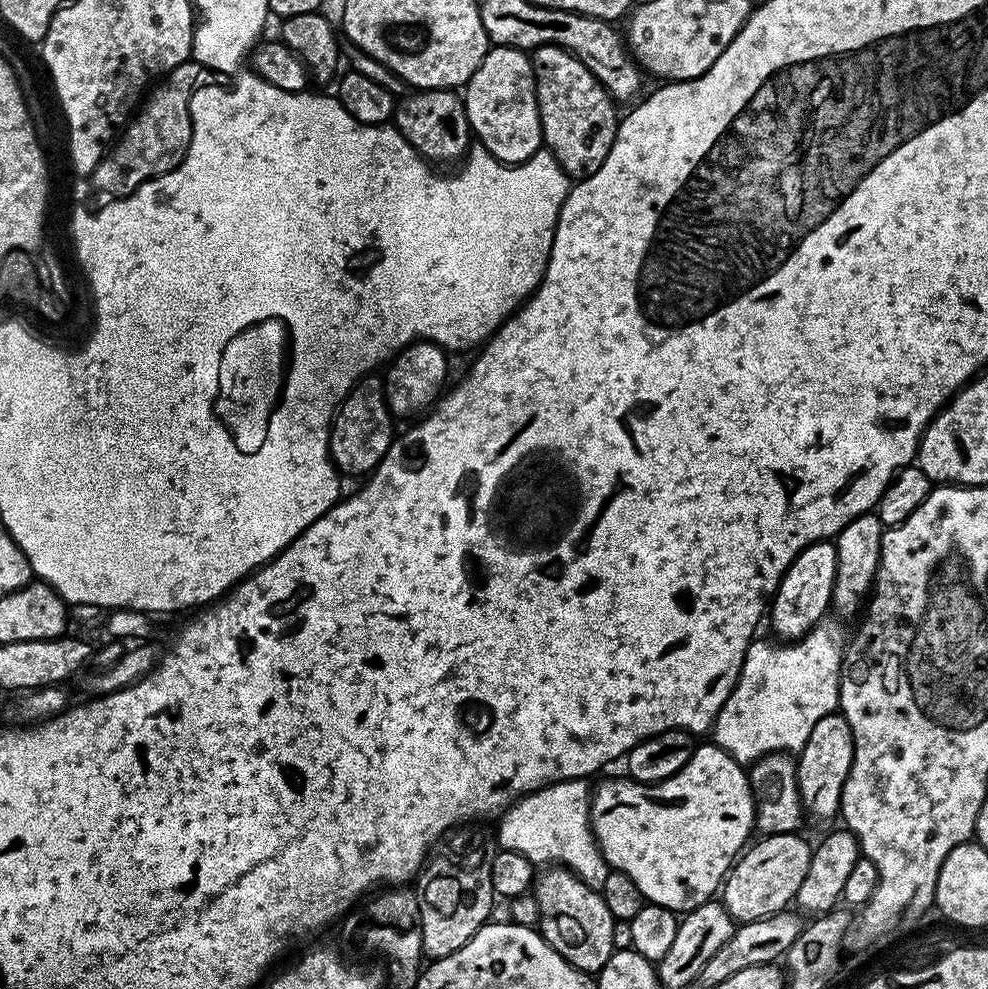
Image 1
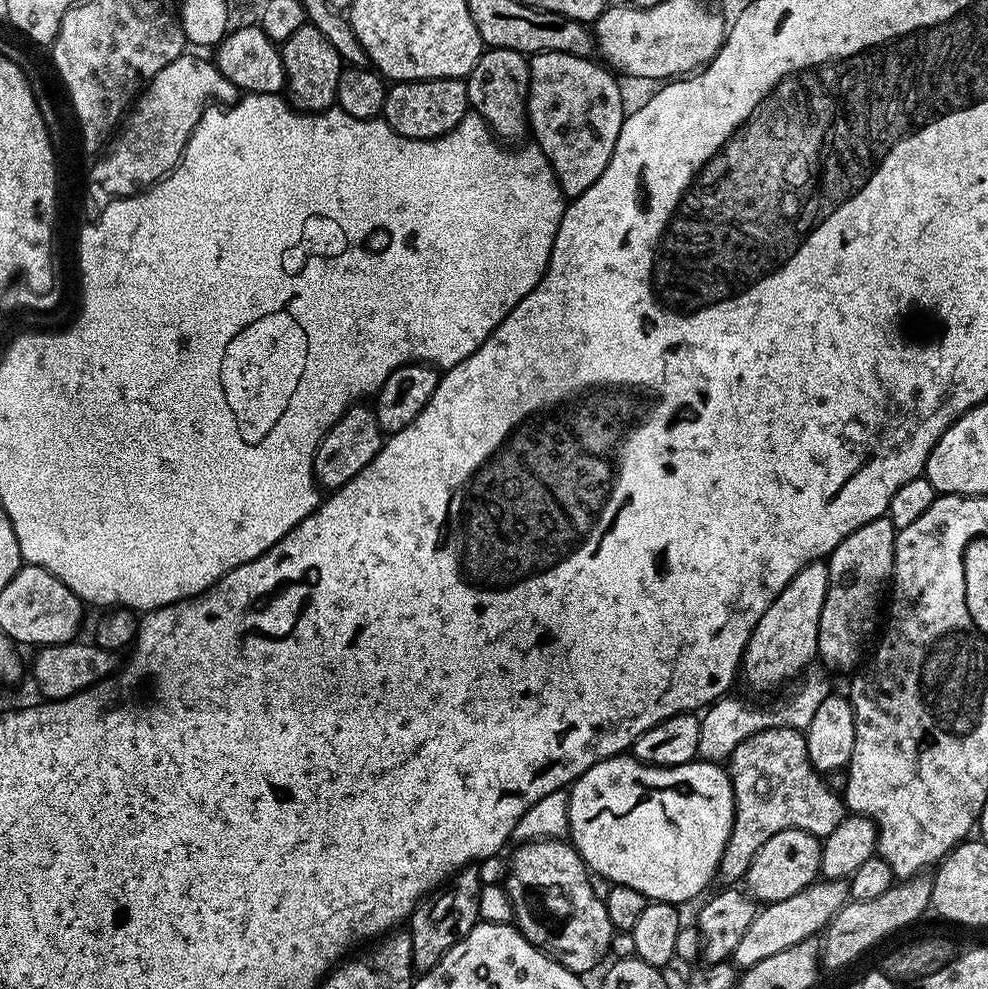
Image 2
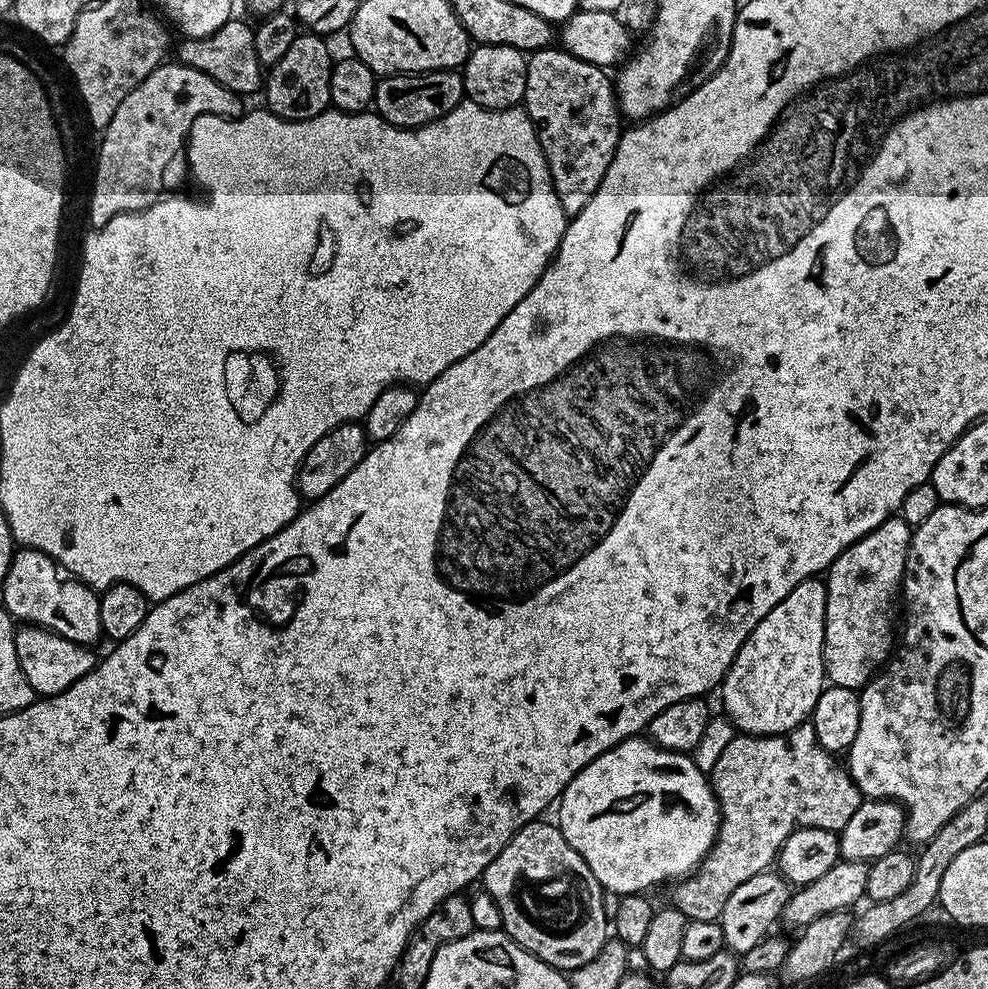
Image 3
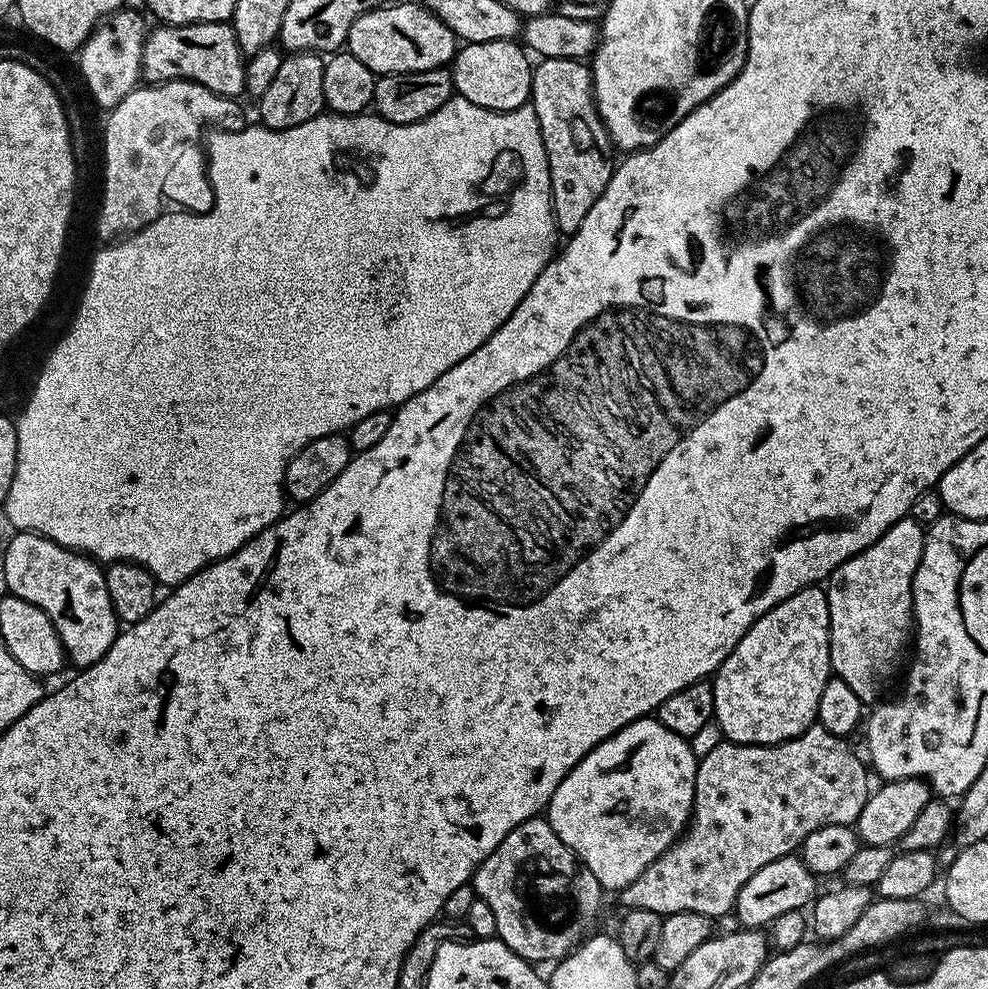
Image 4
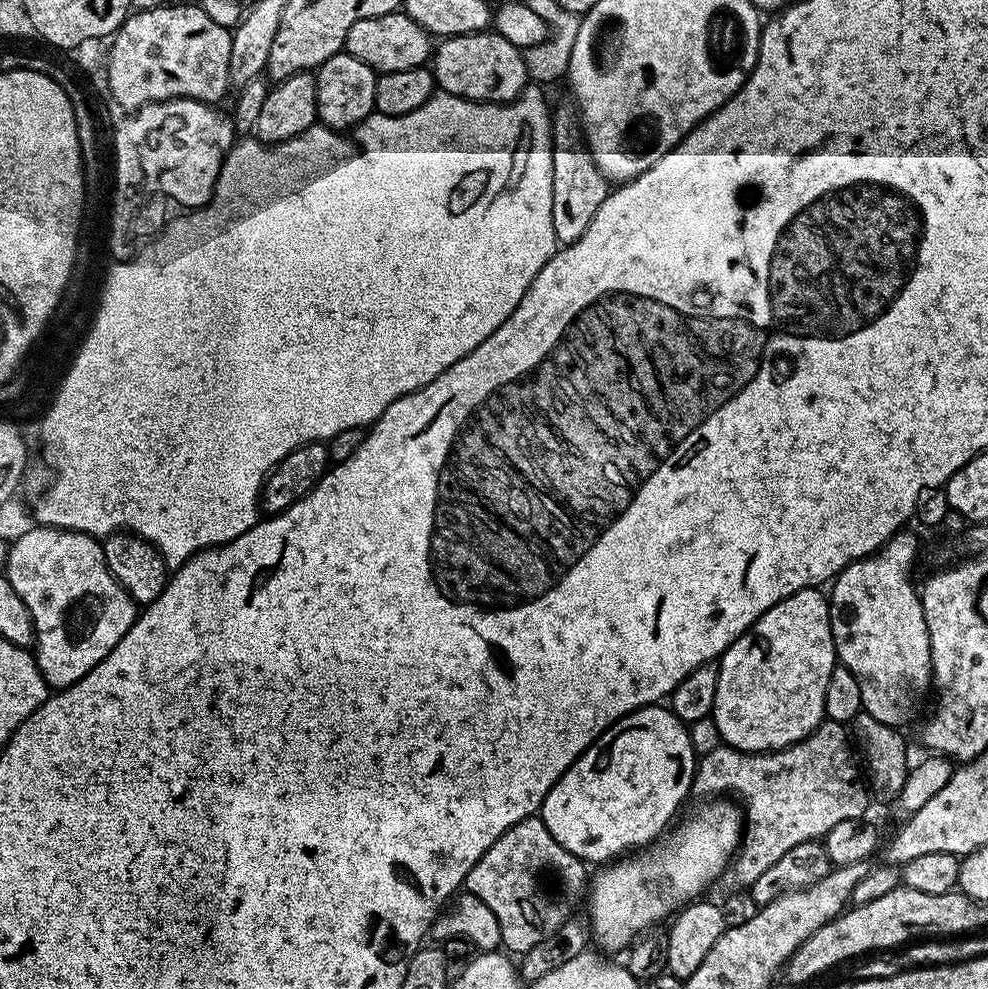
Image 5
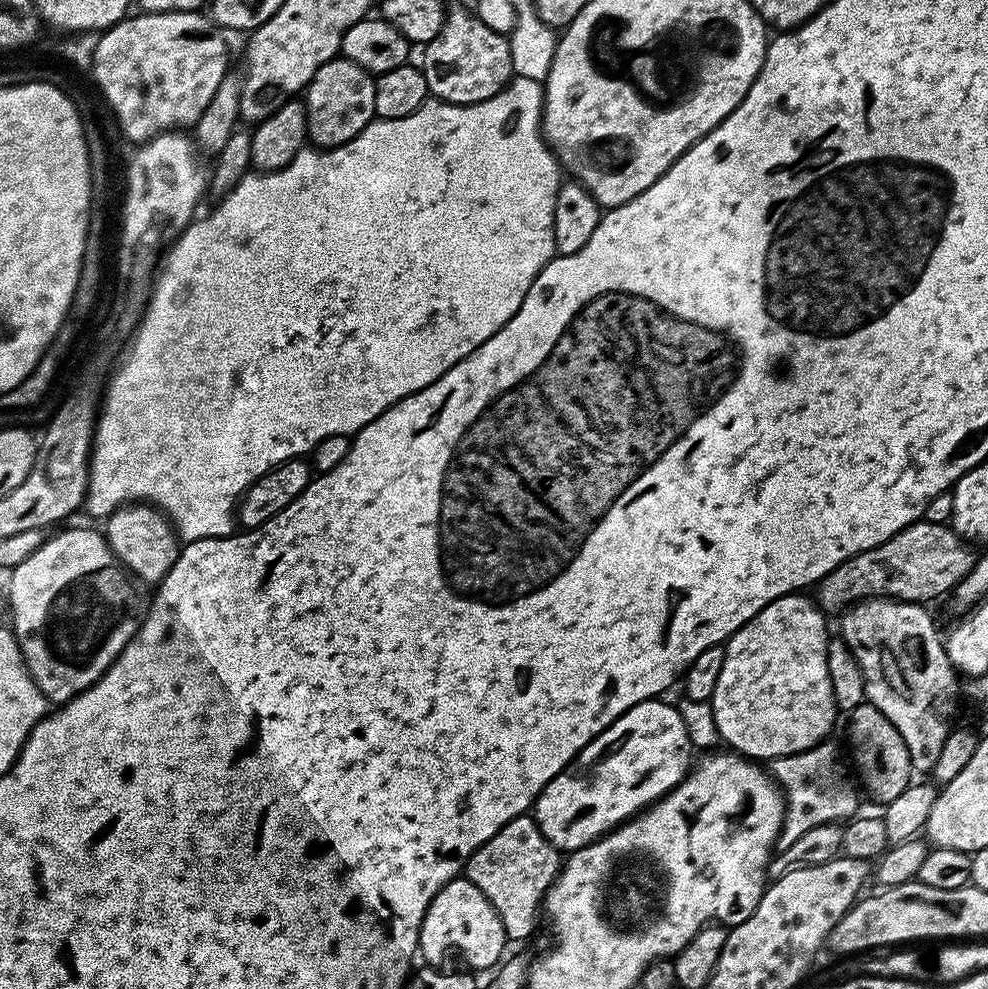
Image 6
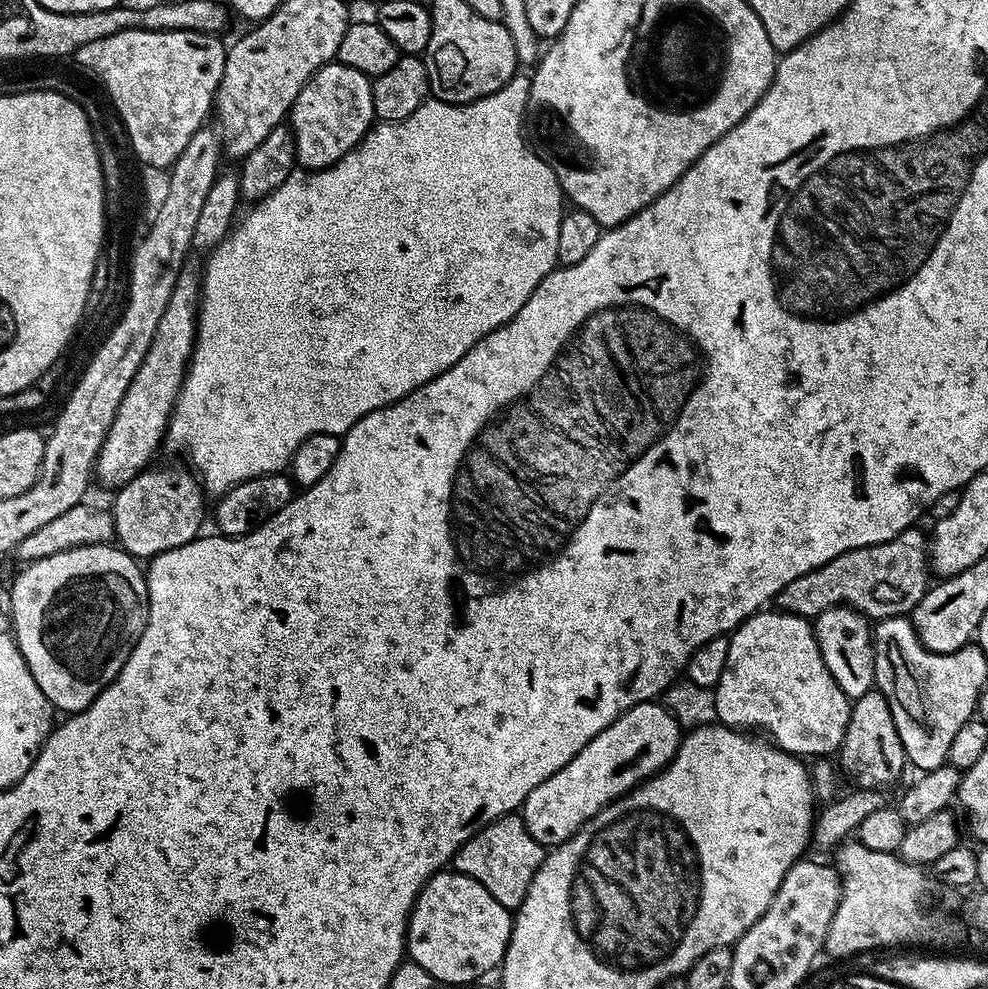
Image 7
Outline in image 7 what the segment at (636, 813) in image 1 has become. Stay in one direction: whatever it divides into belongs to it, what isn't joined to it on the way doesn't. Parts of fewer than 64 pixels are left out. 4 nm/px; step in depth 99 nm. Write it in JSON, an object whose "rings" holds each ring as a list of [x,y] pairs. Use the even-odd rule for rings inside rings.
{"rings":[[[649,702],[629,708],[562,770],[530,790],[522,805],[526,830],[545,846],[565,844],[594,814],[661,772],[674,758],[681,739],[682,729],[663,703]]]}

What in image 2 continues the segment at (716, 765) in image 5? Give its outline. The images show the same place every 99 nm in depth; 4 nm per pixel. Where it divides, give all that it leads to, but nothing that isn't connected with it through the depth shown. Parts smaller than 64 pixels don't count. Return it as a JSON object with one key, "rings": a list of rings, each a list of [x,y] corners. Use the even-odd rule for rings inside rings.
{"rings":[[[763,728],[758,734],[746,738],[734,750],[734,754],[726,761],[726,771],[732,780],[734,790],[734,818],[732,833],[726,842],[726,850],[720,859],[719,875],[725,876],[728,882],[740,882],[747,877],[752,856],[774,834],[782,834],[782,830],[804,828],[818,837],[829,836],[834,826],[841,824],[846,815],[846,805],[839,795],[836,796],[824,785],[825,777],[812,767],[808,757],[808,738],[798,728]]]}

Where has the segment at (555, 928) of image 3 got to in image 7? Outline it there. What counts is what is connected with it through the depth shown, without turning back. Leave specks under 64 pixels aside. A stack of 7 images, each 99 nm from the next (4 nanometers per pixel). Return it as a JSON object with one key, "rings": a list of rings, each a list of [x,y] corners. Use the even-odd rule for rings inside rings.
{"rings":[[[509,814],[490,821],[481,832],[474,833],[457,850],[450,864],[455,871],[486,886],[486,890],[490,890],[490,894],[494,894],[504,908],[515,910],[526,898],[526,890],[545,855],[545,845],[537,842],[530,830],[526,830],[523,815]]]}

